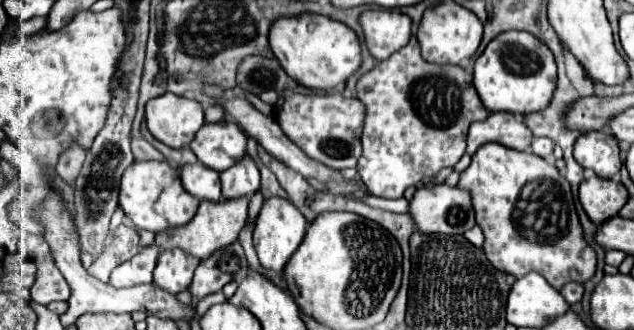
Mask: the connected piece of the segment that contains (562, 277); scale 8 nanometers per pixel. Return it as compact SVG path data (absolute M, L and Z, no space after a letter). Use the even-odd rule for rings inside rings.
M484 145L474 153L458 187L472 193L476 223L486 235L484 253L488 253L488 261L492 261L496 269L514 277L536 271L546 277L554 289L562 289L562 285L570 281L586 283L594 275L596 253L582 239L570 185L558 175L556 167L550 167L542 157L528 151L514 151L504 145ZM532 181L542 181L542 187L550 185L550 189L544 193L542 187L536 187L530 195L526 193L522 197L524 185Z

